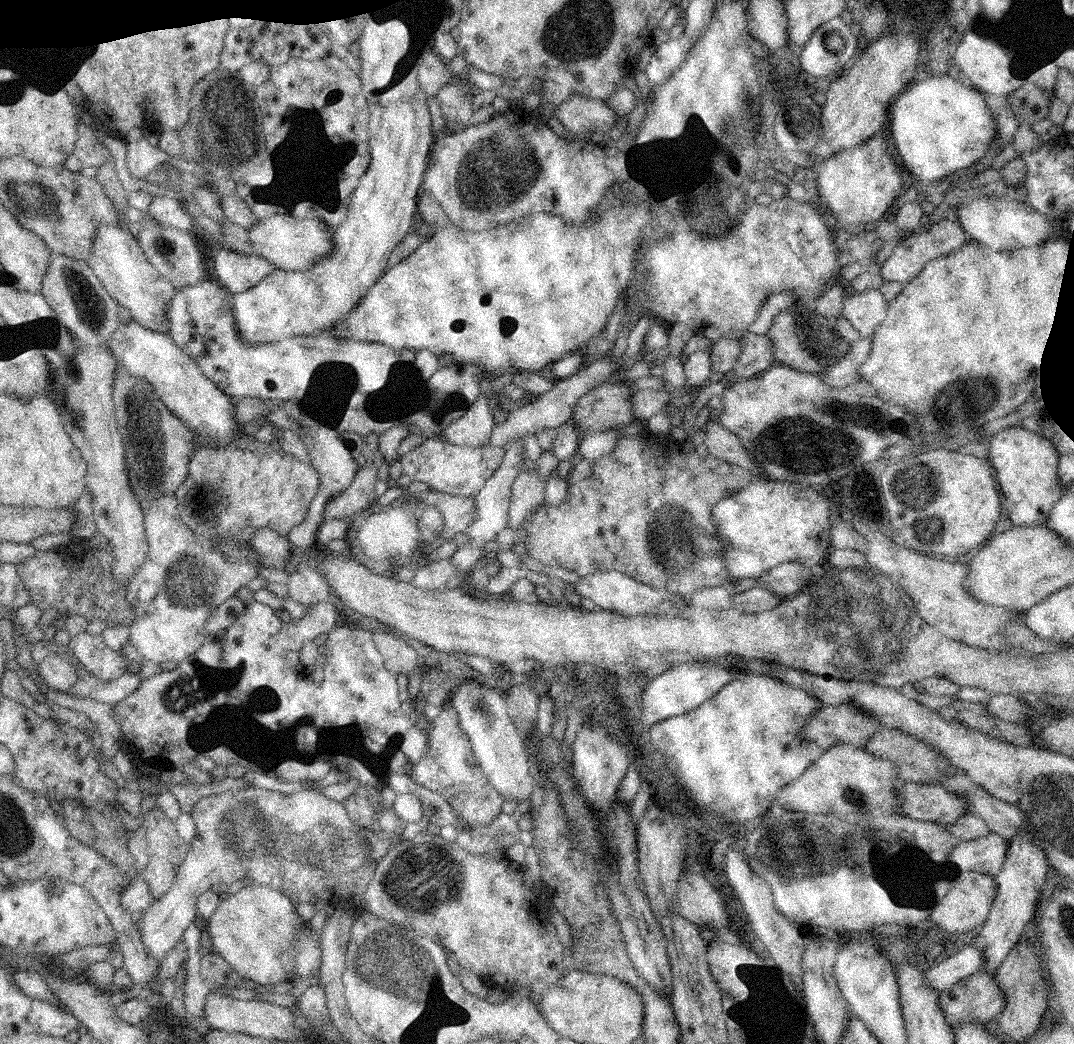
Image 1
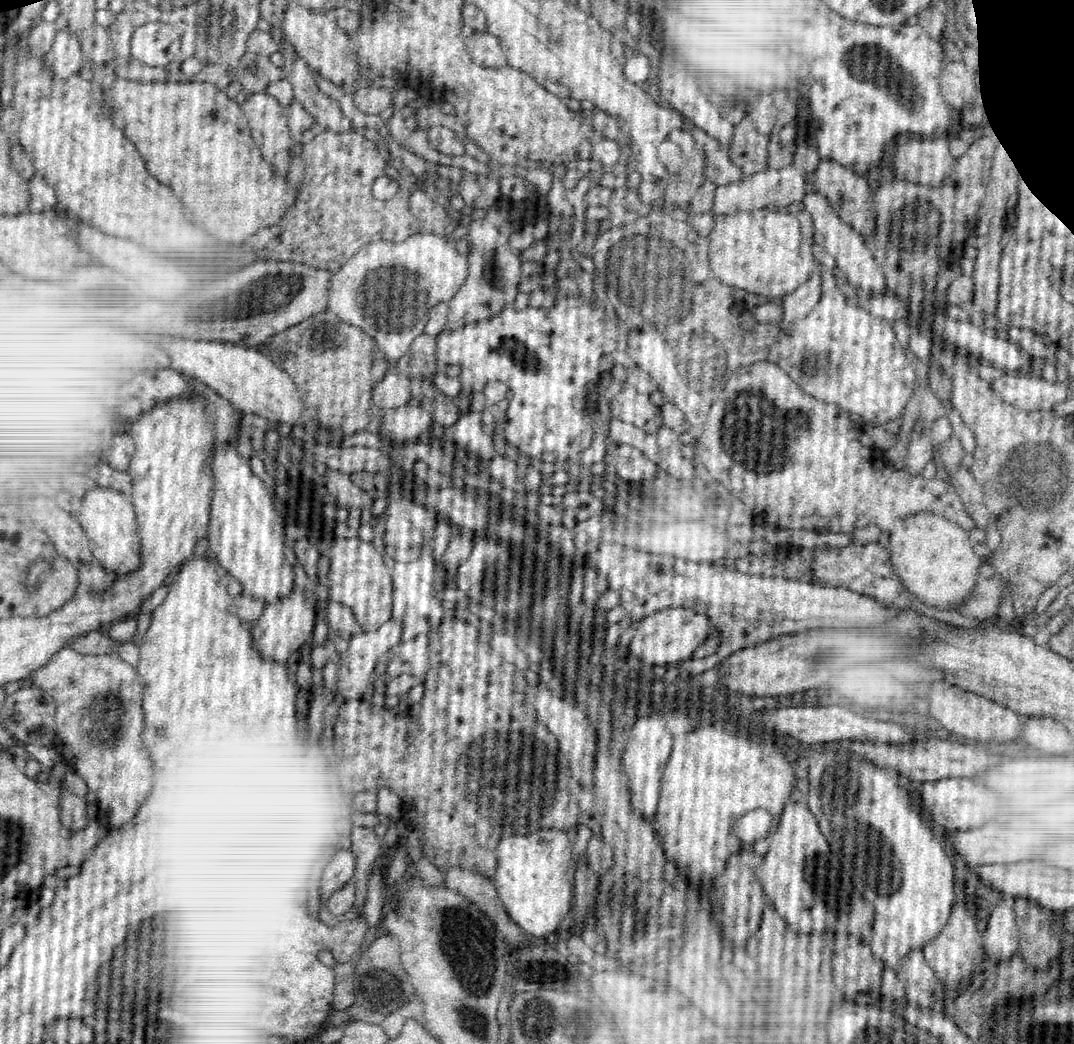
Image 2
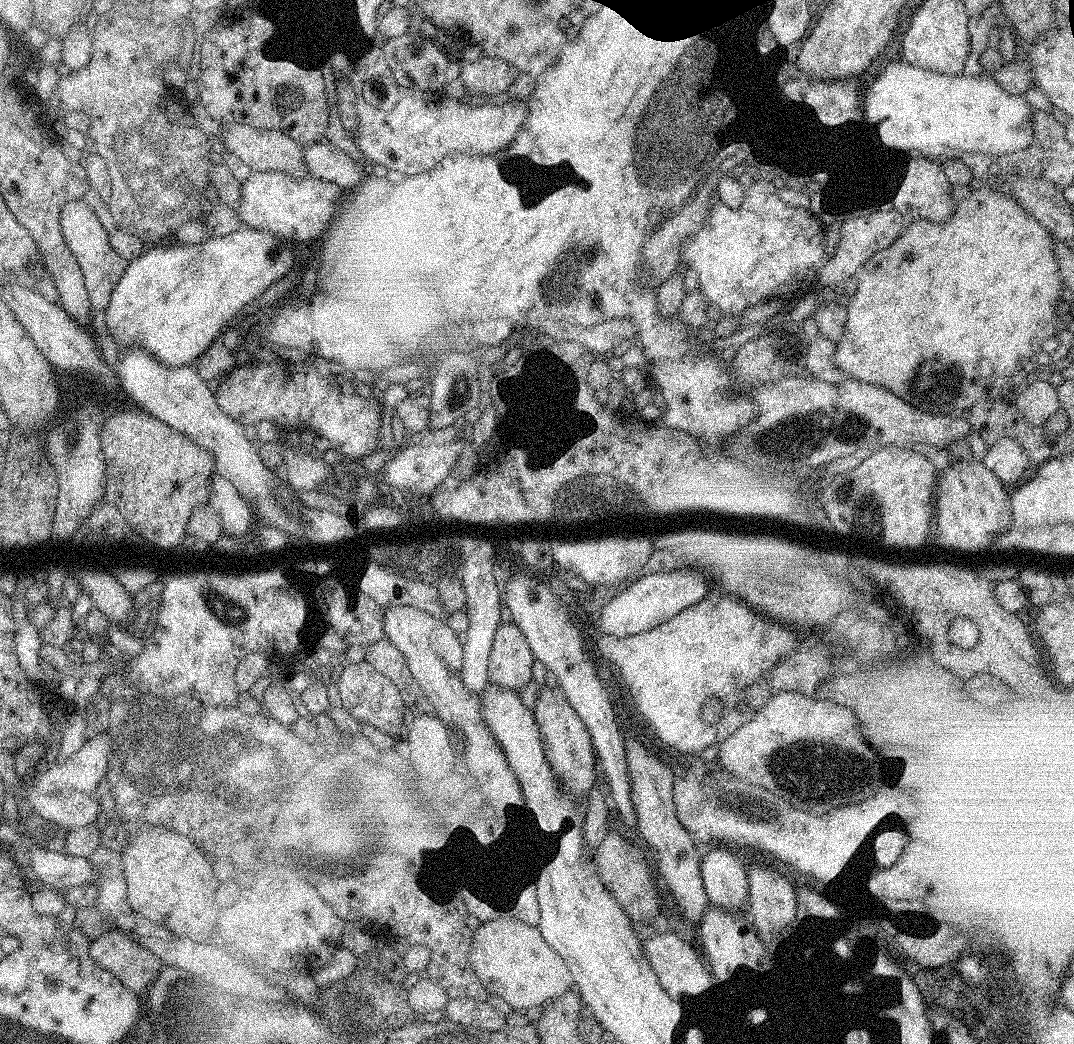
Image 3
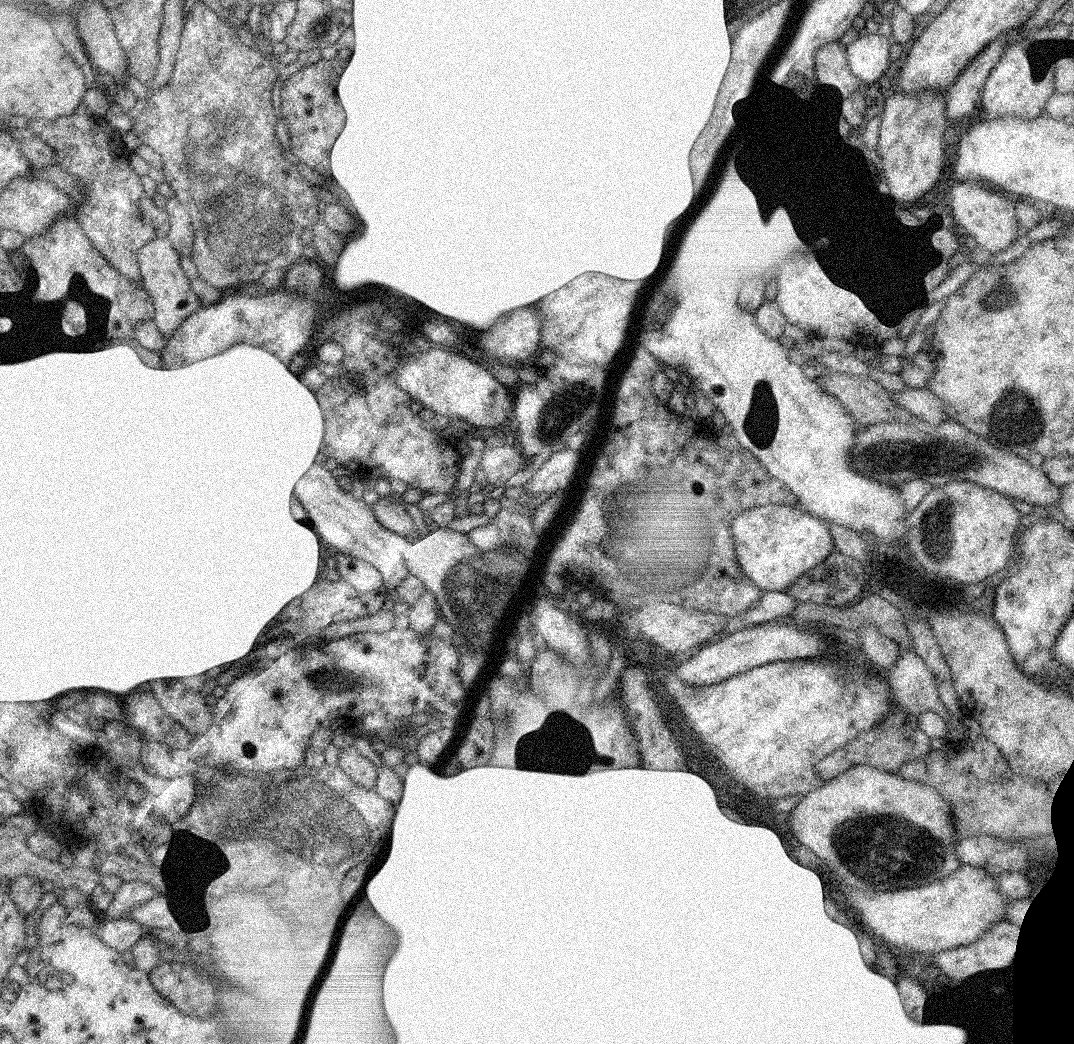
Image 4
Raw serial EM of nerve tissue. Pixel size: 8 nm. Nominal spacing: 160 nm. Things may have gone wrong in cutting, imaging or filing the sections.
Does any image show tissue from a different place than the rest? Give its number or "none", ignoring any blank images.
none

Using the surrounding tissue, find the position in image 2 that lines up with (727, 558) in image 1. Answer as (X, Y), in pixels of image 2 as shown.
(540, 812)

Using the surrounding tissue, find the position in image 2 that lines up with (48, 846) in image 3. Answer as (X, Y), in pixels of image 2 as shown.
(713, 149)

